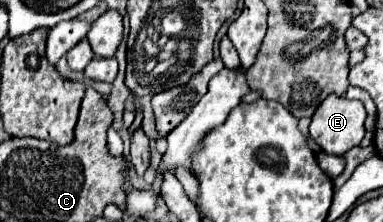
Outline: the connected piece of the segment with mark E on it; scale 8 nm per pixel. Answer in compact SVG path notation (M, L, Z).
M327 96L313 114L309 136L327 154L345 154L365 136L365 106L345 96Z

